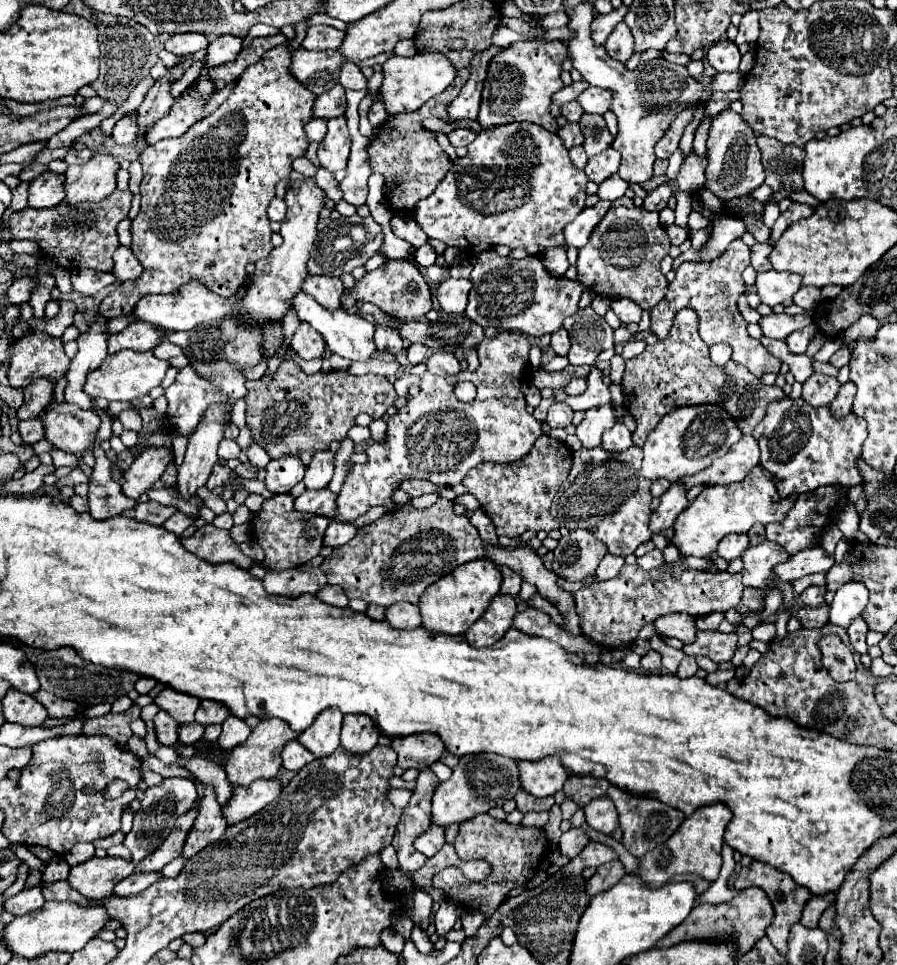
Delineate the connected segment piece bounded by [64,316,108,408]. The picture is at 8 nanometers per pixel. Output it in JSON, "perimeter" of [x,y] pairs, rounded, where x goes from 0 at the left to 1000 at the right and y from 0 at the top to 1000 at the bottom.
{"perimeter":[[[107,327],[105,336],[98,338],[96,344],[87,348],[87,367],[80,373],[74,392],[76,392],[76,402],[71,415],[89,421],[89,423],[100,423],[103,415],[100,410],[91,404],[96,390],[109,381],[116,371],[120,369],[118,365],[118,352],[120,352],[120,340],[118,340],[118,330]]]}

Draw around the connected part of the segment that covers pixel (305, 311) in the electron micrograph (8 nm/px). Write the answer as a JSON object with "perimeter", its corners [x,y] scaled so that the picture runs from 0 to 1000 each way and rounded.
{"perimeter":[[[332,303],[326,311],[321,311],[323,321],[330,323],[334,334],[343,334],[350,342],[355,342],[366,359],[368,365],[384,369],[388,373],[410,373],[415,371],[415,367],[419,365],[419,356],[417,356],[417,336],[408,334],[404,327],[399,325],[388,325],[386,321],[377,319],[377,321],[366,321],[359,315],[355,315],[346,305],[341,303]]]}

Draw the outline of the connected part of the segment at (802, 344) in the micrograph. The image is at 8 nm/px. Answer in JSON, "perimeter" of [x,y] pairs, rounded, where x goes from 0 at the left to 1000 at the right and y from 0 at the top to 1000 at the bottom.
{"perimeter":[[[903,336],[901,340],[894,340],[894,342],[890,342],[890,344],[883,344],[883,346],[876,350],[878,363],[881,363],[883,367],[896,367],[901,354],[905,352],[905,348],[907,348],[910,344],[912,344],[910,336]]]}

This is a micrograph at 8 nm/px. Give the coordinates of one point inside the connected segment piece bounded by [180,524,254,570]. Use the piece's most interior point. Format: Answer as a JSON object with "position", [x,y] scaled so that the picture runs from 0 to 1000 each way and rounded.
{"position":[234,563]}

